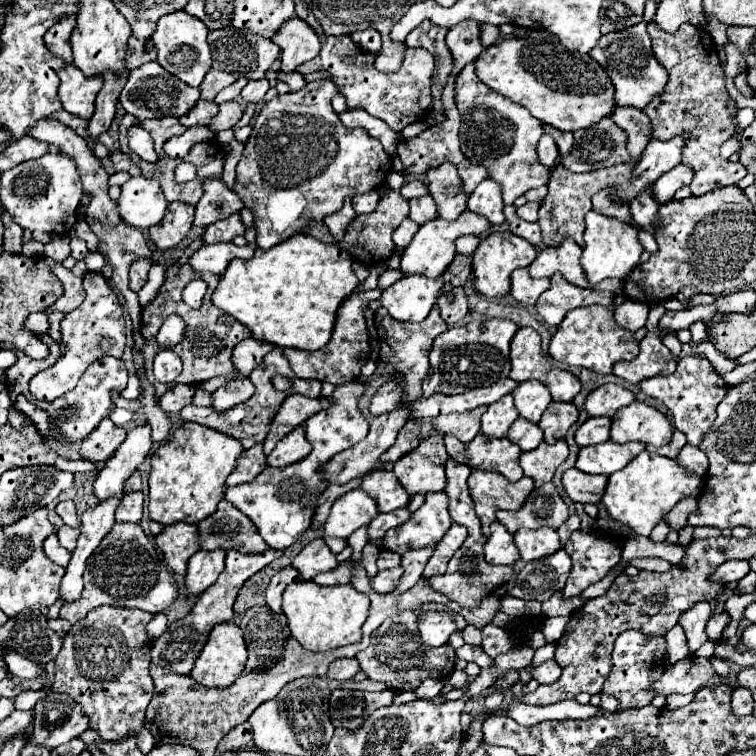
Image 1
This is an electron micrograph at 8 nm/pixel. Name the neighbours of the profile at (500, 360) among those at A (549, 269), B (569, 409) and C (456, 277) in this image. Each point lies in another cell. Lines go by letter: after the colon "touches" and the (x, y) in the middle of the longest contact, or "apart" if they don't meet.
A: apart
B: apart
C: apart

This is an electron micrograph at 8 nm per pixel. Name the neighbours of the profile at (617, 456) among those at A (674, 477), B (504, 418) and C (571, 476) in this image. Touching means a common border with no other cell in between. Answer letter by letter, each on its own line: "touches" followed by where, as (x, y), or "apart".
A: touches (628, 463)
B: apart
C: touches (590, 473)

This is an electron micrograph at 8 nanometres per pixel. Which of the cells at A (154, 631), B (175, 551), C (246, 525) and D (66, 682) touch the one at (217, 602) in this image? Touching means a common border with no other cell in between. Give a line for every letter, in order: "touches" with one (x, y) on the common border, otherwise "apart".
A: touches (161, 635)
B: apart
C: touches (246, 552)
D: touches (150, 653)

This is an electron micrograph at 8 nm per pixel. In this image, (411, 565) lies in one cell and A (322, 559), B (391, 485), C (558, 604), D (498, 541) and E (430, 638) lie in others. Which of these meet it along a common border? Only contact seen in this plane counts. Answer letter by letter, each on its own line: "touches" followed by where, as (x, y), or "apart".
A: apart
B: apart
C: apart
D: apart
E: apart

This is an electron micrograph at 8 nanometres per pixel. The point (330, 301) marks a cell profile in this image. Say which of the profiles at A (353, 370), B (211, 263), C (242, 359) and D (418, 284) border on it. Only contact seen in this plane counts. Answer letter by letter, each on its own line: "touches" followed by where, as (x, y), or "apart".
A: touches (332, 330)
B: touches (240, 258)
C: touches (263, 340)
D: apart

